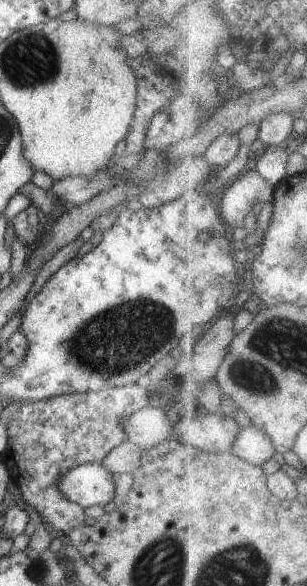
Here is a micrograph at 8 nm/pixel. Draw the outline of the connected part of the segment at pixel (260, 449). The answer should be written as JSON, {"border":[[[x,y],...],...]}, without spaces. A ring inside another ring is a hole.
{"border":[[[254,423],[252,426],[243,427],[237,442],[235,442],[235,448],[231,450],[231,453],[237,454],[237,456],[255,465],[269,462],[275,458],[277,452],[271,434]]]}

